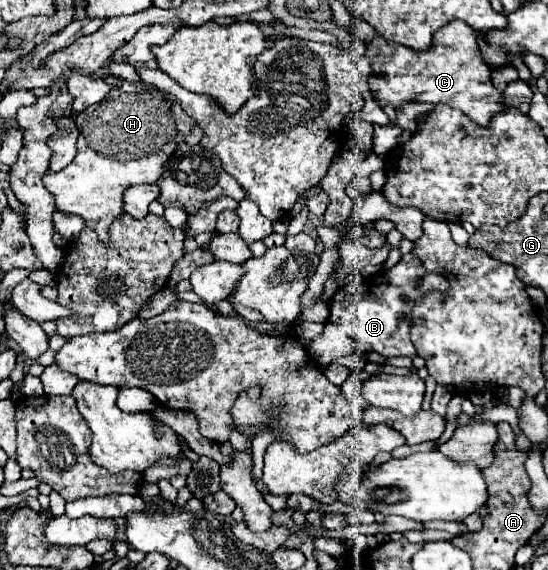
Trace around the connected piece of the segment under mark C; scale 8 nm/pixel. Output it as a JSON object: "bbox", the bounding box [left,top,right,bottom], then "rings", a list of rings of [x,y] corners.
{"bbox":[366,21,504,127],"rings":[[[450,21],[446,29],[440,29],[434,35],[432,47],[428,51],[414,53],[410,53],[408,47],[374,37],[374,41],[366,45],[366,57],[372,67],[372,75],[368,79],[372,99],[380,107],[392,105],[394,109],[406,103],[444,103],[458,107],[474,123],[486,127],[490,123],[490,115],[500,109],[504,99],[502,93],[492,85],[492,69],[482,61],[480,49],[476,45],[478,35],[480,33],[470,29],[470,25],[464,21]]]}

